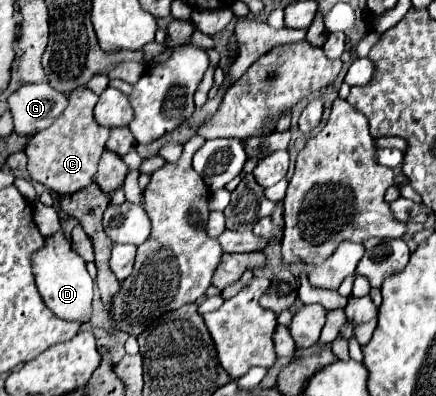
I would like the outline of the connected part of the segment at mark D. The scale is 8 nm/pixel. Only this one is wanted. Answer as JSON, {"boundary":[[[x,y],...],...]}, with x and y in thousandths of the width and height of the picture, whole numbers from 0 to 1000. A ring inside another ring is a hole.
{"boundary":[[[147,591],[106,601],[101,626],[78,646],[78,702],[87,737],[101,768],[142,808],[170,808],[183,818],[206,813],[211,803],[211,753],[216,753],[216,707],[197,682],[197,662],[161,626],[161,611]]]}

